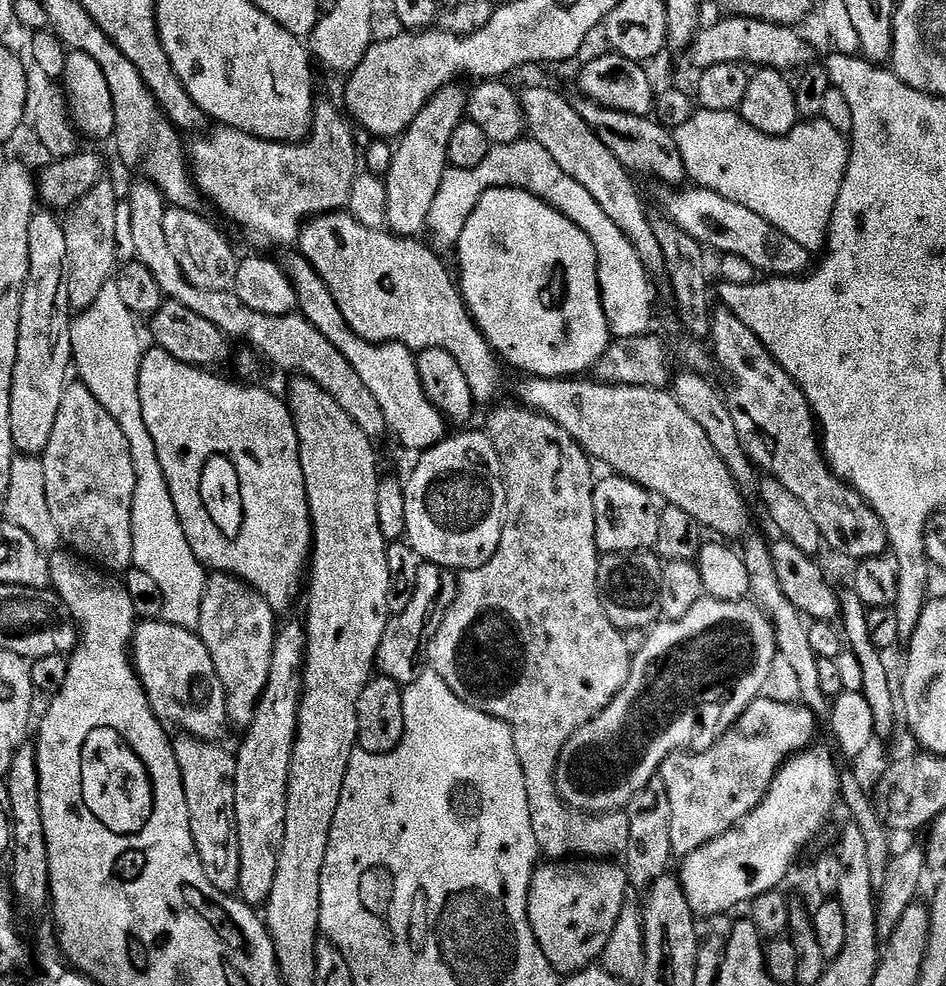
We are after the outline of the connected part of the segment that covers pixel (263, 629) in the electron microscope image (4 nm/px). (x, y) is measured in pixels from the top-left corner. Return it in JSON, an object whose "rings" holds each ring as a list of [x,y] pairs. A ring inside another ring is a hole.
{"rings":[[[212,572],[204,581],[204,593],[200,606],[200,640],[210,650],[210,658],[214,662],[214,670],[220,679],[220,688],[226,694],[226,710],[228,719],[233,725],[237,724],[240,730],[247,729],[256,713],[256,703],[264,692],[266,678],[270,672],[270,658],[272,657],[273,643],[278,631],[277,613],[273,608],[250,587],[249,584],[230,575],[229,572]]]}

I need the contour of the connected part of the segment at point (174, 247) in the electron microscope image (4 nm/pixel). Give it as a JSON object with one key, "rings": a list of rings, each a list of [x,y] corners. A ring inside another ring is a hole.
{"rings":[[[169,207],[164,213],[162,227],[166,230],[166,242],[182,268],[182,274],[194,286],[202,290],[229,291],[235,282],[238,255],[228,245],[228,240],[208,220],[190,208]]]}

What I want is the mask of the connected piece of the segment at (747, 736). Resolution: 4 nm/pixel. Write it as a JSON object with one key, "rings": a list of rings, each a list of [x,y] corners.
{"rings":[[[758,698],[730,725],[726,730],[726,734],[722,734],[722,738],[718,738],[718,742],[714,742],[714,746],[710,746],[704,752],[676,752],[672,756],[667,756],[660,764],[658,780],[664,783],[664,786],[662,785],[662,796],[669,810],[670,846],[672,847],[673,853],[680,858],[688,856],[694,850],[698,850],[698,846],[706,846],[706,842],[710,842],[714,838],[726,834],[735,824],[741,824],[741,822],[760,805],[762,798],[768,793],[770,786],[774,782],[776,771],[783,766],[785,760],[802,749],[805,749],[812,742],[810,740],[812,735],[816,732],[816,720],[817,717],[815,713],[800,702],[787,704],[786,702],[776,702]]]}

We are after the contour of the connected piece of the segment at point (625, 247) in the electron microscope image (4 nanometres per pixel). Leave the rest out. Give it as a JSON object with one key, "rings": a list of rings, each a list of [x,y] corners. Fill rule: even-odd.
{"rings":[[[521,138],[512,144],[489,147],[485,160],[477,168],[449,167],[442,178],[442,186],[438,186],[438,198],[434,198],[434,204],[430,208],[427,229],[442,243],[454,246],[460,240],[465,223],[482,194],[488,189],[501,186],[523,188],[525,192],[546,198],[553,208],[557,208],[586,233],[596,255],[596,278],[600,283],[600,301],[604,307],[608,330],[616,340],[642,336],[651,329],[648,327],[652,324],[652,284],[648,281],[648,269],[641,263],[628,236],[622,234],[622,230],[618,230],[606,210],[602,210],[602,206],[594,202],[590,190],[565,174],[537,140]]]}

